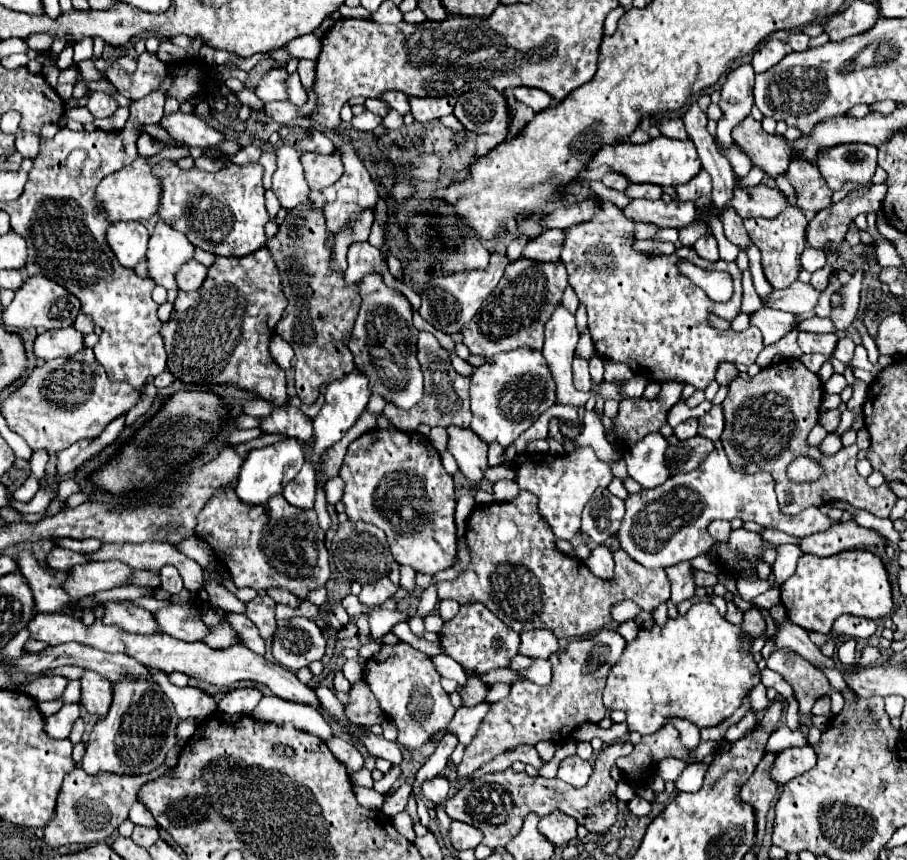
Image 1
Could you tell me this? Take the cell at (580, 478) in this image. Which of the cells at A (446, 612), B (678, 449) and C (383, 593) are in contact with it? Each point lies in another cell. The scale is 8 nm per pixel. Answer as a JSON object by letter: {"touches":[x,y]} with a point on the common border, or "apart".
{"A":"apart","B":"apart","C":"apart"}

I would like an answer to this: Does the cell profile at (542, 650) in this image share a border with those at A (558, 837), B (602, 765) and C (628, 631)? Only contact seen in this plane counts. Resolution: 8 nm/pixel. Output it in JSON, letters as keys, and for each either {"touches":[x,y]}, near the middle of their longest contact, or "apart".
{"A":"apart","B":"apart","C":"apart"}

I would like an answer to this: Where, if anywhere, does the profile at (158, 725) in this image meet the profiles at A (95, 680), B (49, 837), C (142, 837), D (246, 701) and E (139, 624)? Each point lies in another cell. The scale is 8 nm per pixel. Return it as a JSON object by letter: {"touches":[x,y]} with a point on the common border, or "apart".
{"A":{"touches":[111,703]},"B":{"touches":[126,773]},"C":"apart","D":"apart","E":"apart"}

